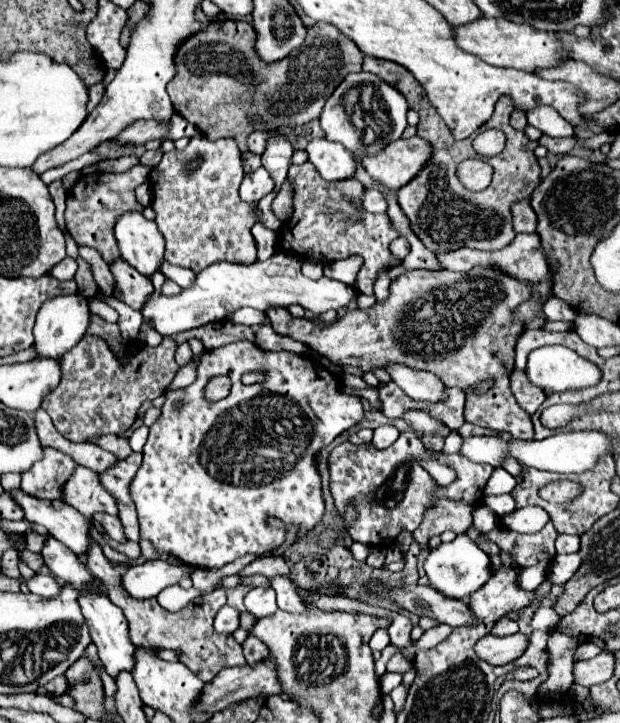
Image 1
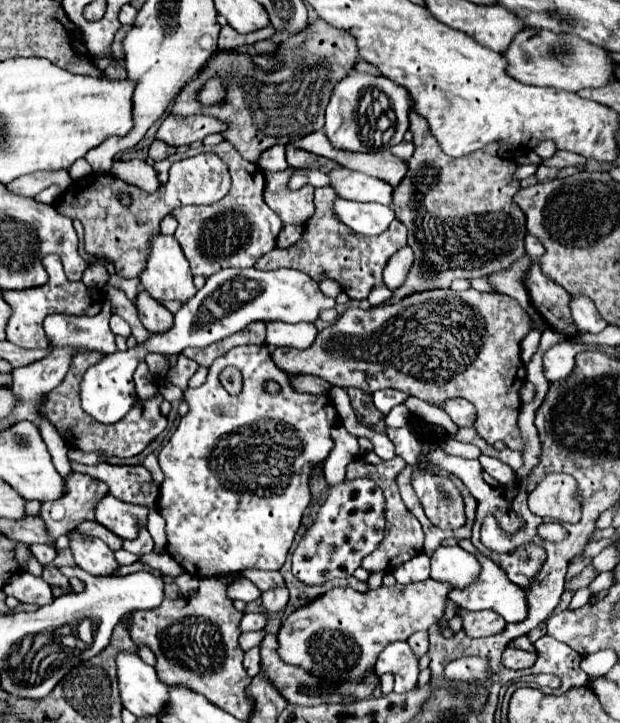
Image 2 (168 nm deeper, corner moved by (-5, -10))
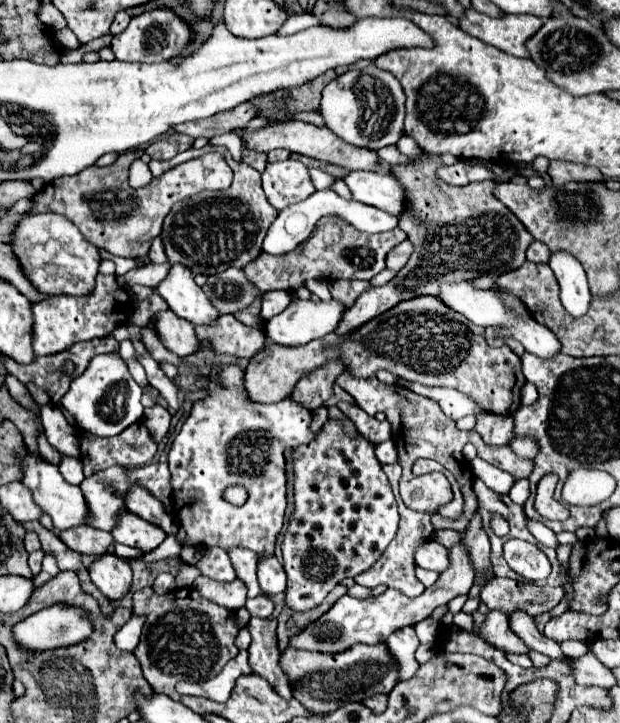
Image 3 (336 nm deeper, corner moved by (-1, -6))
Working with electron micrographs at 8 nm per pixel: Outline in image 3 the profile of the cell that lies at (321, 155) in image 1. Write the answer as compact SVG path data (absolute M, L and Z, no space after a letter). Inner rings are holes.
M352 171L348 177L344 177L344 183L350 187L356 201L396 217L404 213L406 191L396 177L376 171Z

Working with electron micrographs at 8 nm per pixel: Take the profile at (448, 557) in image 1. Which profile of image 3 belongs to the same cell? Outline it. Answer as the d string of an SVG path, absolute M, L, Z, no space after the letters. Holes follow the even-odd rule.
M428 541L422 547L416 549L416 565L422 569L432 569L442 573L450 561L448 561L448 549L444 545L440 545L438 541Z

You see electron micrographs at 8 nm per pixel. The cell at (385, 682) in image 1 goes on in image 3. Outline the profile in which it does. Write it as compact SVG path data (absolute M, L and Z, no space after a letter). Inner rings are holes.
M404 627L400 631L396 631L394 635L390 635L390 639L386 641L390 653L396 657L396 661L400 663L400 679L410 679L414 675L414 671L418 671L418 663L414 659L414 651L418 647L418 637L414 633L414 627Z

